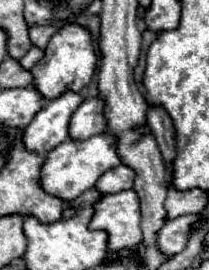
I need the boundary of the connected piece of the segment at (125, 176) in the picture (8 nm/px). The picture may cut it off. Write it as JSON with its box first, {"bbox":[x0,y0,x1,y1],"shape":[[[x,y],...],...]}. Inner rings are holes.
{"bbox":[95,165,135,195],"shape":[[[119,165],[115,169],[109,169],[105,171],[97,183],[95,183],[95,189],[101,193],[101,195],[111,195],[111,193],[119,193],[119,191],[125,191],[125,189],[131,189],[133,187],[133,177],[135,177],[135,171],[127,165]]]}

